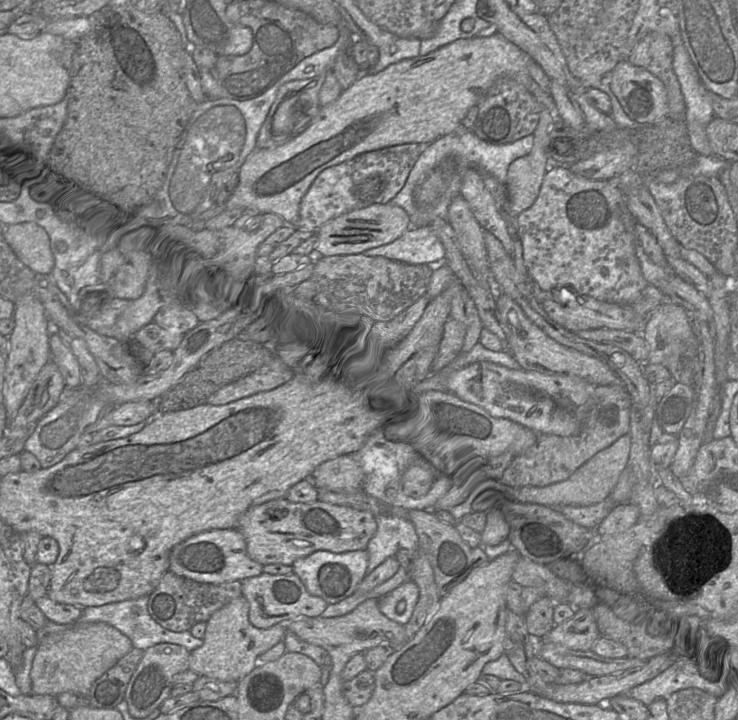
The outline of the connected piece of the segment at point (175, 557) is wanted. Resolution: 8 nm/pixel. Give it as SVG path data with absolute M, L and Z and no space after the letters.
M213 529L189 537L175 545L169 557L169 571L200 583L220 584L229 581L240 581L259 576L263 573L263 565L252 560L246 548L246 540L238 529Z

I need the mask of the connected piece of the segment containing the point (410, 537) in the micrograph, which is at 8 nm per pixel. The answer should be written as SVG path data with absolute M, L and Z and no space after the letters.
M374 516L377 531L367 547L369 554L367 573L373 571L386 559L394 557L398 550L406 549L411 562L418 551L419 537L412 522L392 516Z

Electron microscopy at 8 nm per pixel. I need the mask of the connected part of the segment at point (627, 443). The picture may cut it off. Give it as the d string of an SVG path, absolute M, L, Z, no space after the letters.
M625 435L615 441L608 448L596 453L591 459L578 468L568 479L553 483L538 491L508 491L509 494L491 493L481 498L507 499L510 503L536 505L536 506L589 506L607 498L621 473L628 465L631 450L631 438Z

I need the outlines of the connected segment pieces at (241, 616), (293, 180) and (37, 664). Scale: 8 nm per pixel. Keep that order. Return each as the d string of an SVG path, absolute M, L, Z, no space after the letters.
M240 596L217 610L206 622L201 647L190 652L189 669L198 676L207 676L220 681L237 683L257 666L257 658L283 641L286 629L276 624L267 629L254 627L248 618L249 605Z
M493 32L487 36L475 36L472 38L460 39L446 46L443 46L433 52L430 52L424 56L417 56L414 58L404 59L400 62L394 63L386 67L379 73L376 74L364 74L359 76L356 81L332 103L320 108L317 116L309 123L308 128L299 134L297 137L293 138L289 142L280 145L272 149L259 149L256 148L245 160L243 165L239 170L239 183L230 198L223 205L214 205L207 211L203 212L197 219L197 223L206 223L210 219L216 217L220 213L228 209L234 208L245 208L247 211L258 212L259 214L274 213L282 217L286 224L296 227L296 223L299 219L299 209L300 203L304 195L309 190L310 186L316 179L316 177L325 169L343 163L345 161L351 160L363 153L379 150L382 148L407 144L407 143L431 143L436 139L445 136L447 134L453 133L461 125L462 121L467 115L468 111L475 106L478 106L480 101L488 93L492 85L501 77L513 78L517 82L521 83L525 88L532 94L529 89L531 82L531 75L528 70L528 64L531 57L528 53L523 51L517 45L507 40L503 35L498 32Z
M19 618L15 631L26 648L35 648L30 671L34 695L57 696L63 692L86 695L93 682L133 648L129 638L104 622L76 622L61 632L45 634L39 639L37 630Z

